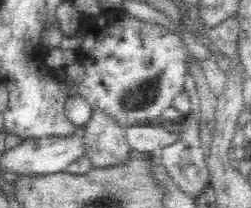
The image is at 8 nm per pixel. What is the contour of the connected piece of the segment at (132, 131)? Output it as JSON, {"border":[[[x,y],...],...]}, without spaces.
{"border":[[[178,125],[161,126],[130,126],[124,128],[126,140],[131,149],[144,153],[165,153],[169,148],[182,138],[182,132]]]}

